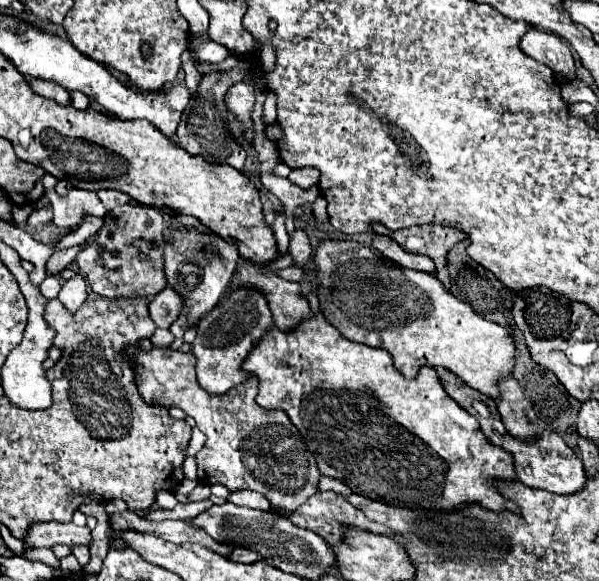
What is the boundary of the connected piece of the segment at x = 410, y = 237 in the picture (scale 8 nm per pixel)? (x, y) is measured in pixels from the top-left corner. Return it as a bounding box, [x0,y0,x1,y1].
[374,224,466,288]

